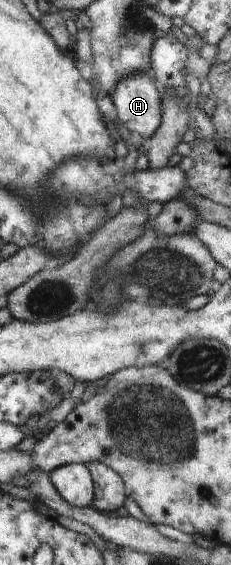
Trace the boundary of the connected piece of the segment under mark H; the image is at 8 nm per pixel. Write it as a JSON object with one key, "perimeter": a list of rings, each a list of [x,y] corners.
{"perimeter":[[[134,72],[130,78],[120,78],[112,100],[120,122],[142,138],[150,138],[160,128],[160,92],[148,72]]]}

